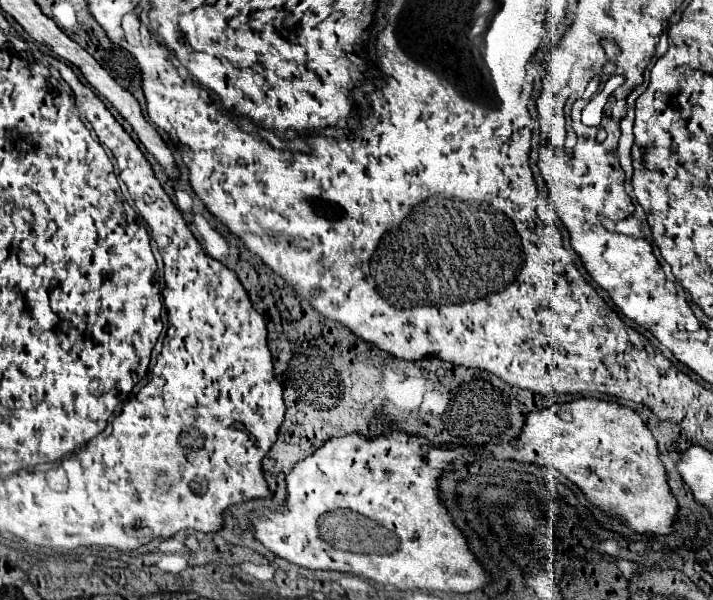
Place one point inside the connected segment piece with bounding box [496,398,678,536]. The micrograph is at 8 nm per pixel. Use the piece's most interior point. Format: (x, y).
(604, 447)

